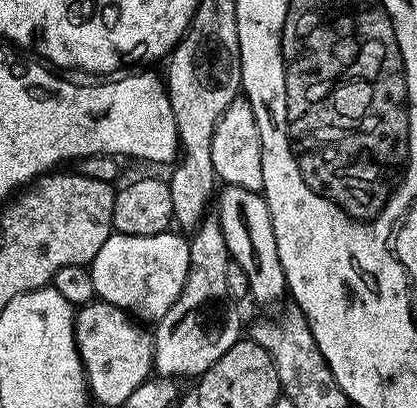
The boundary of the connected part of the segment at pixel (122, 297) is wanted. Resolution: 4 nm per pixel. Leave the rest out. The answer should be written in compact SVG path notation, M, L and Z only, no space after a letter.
M171 229L145 237L113 233L89 264L95 294L102 302L119 307L136 320L154 325L173 309L173 301L181 297L189 273L190 248L190 242Z

